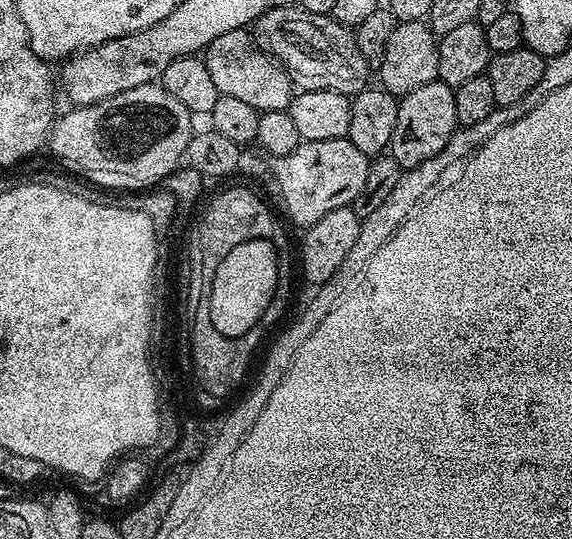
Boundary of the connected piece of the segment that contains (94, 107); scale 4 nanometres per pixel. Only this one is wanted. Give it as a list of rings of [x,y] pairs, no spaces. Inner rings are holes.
[[[160,83],[144,84],[143,86],[135,86],[131,90],[123,90],[119,94],[115,94],[111,98],[107,98],[103,102],[95,102],[94,104],[82,104],[73,106],[68,109],[70,112],[66,116],[58,115],[55,123],[47,137],[47,148],[53,151],[53,156],[62,164],[60,167],[66,173],[72,174],[78,178],[84,178],[88,183],[102,188],[111,188],[114,190],[145,190],[150,186],[160,185],[176,170],[182,161],[185,160],[185,151],[189,145],[189,137],[195,131],[195,125],[191,121],[191,113],[183,106],[183,102],[175,102],[175,98],[171,98],[171,94],[167,94],[167,90],[162,88]]]

